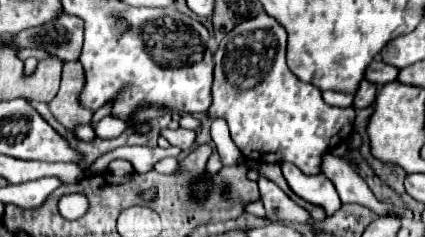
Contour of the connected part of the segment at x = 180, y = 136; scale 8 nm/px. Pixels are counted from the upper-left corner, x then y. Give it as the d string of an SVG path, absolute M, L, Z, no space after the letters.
M182 127L176 129L176 131L166 129L162 135L168 139L170 145L180 147L182 151L188 151L188 149L194 147L194 131L190 131L190 129L182 129Z

